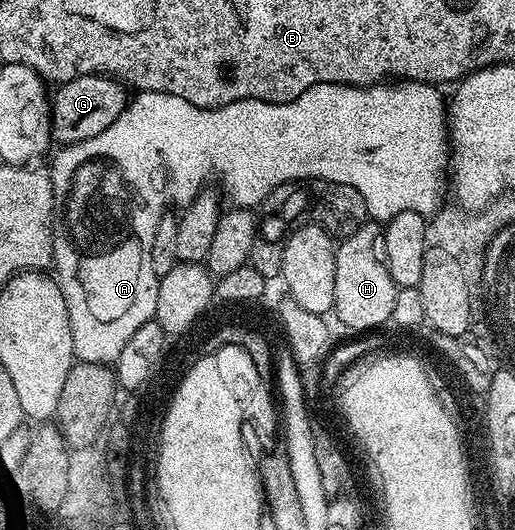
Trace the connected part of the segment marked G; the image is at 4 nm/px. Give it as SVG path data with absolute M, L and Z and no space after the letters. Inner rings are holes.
M85 74L61 83L53 91L50 104L50 124L52 134L65 144L77 144L100 136L124 112L128 101L128 90L117 78L108 78L104 74Z

